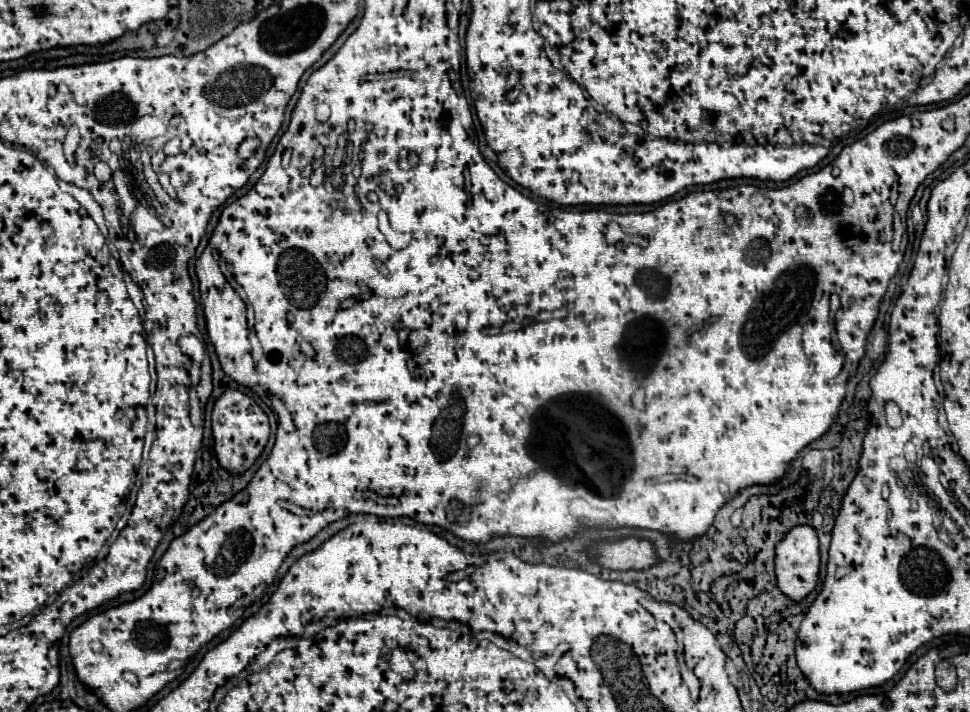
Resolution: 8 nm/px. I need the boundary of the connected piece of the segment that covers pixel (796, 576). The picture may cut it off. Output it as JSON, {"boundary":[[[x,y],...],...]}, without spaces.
{"boundary":[[[795,526],[777,544],[775,572],[777,572],[779,590],[795,602],[801,602],[809,592],[815,590],[819,580],[819,540],[817,540],[817,532],[811,526]]]}

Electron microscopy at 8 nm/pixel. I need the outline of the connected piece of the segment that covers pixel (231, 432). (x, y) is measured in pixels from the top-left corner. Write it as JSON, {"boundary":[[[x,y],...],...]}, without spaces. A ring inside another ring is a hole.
{"boundary":[[[227,390],[217,398],[213,406],[213,440],[215,440],[215,456],[219,464],[229,472],[233,466],[233,474],[243,474],[247,472],[259,454],[263,452],[270,436],[270,427],[267,423],[267,415],[254,405],[253,400],[239,390]]]}

